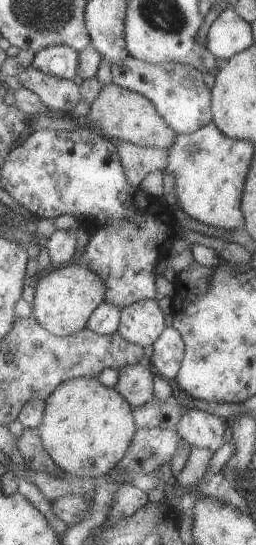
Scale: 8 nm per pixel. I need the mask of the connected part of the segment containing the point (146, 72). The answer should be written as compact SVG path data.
M128 55L122 61L111 65L111 75L117 86L150 99L177 135L197 132L202 126L213 121L211 89L204 82L205 74L194 66L174 62L156 65Z

